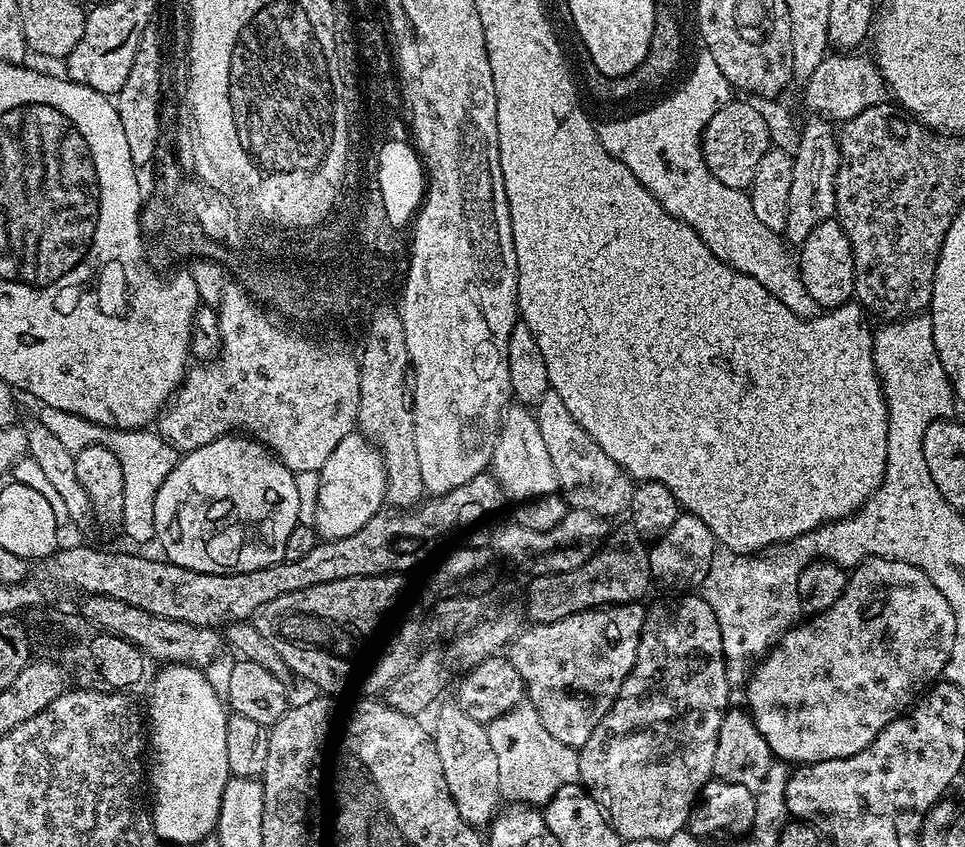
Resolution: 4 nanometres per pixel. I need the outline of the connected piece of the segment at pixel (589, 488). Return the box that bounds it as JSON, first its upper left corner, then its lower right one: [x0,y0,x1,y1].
[535,391,634,518]

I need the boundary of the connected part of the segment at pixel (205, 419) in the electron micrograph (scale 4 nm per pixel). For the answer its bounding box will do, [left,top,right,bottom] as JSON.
[158,282,360,473]

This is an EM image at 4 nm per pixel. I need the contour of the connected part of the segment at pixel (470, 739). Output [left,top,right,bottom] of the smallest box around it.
[434,702,502,829]

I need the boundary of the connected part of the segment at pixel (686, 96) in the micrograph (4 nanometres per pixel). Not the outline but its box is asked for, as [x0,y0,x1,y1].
[598,53,817,315]

